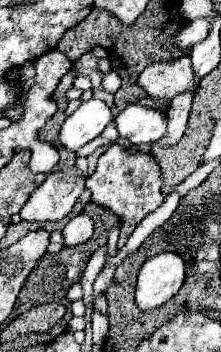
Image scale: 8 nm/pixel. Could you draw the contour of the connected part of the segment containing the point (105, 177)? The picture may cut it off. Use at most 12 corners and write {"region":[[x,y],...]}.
{"region":[[110,145],[86,179],[122,221],[118,249],[164,197],[158,163]]}

